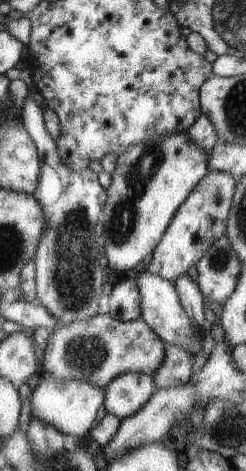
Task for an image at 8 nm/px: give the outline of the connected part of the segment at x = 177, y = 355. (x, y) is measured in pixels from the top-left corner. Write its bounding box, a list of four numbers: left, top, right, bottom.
[151,343,193,389]

